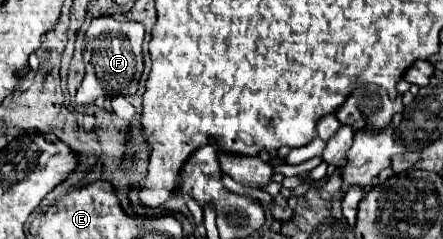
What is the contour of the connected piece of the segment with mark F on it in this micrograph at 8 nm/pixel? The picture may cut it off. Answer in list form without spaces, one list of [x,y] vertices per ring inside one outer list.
[[[112,17],[92,19],[86,37],[82,59],[86,65],[86,73],[76,91],[76,103],[86,105],[94,103],[98,97],[114,99],[118,95],[130,97],[138,89],[138,81],[142,75],[142,39],[144,25],[134,21],[114,21]]]

